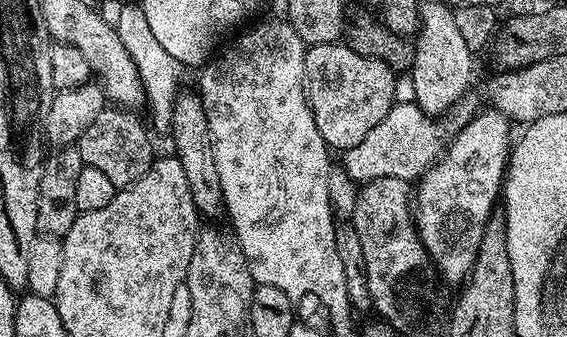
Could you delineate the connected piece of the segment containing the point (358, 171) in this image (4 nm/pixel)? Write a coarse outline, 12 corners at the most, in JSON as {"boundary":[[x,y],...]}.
{"boundary":[[415,102],[394,103],[343,153],[356,182],[416,181],[479,105],[444,113],[446,136]]}

